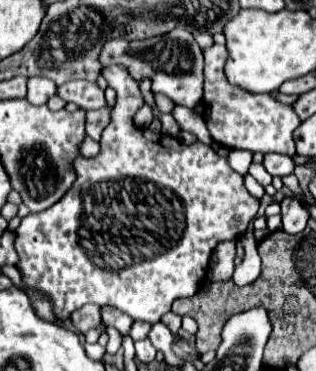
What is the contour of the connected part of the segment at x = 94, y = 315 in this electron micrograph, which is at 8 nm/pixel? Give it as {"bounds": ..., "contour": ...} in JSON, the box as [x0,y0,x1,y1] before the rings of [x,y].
{"bounds":[70,305,106,334],"contour":[[[84,305],[71,314],[70,320],[77,328],[77,330],[79,330],[83,334],[85,334],[87,330],[99,326],[103,327],[103,332],[106,332],[105,326],[103,325],[100,316],[100,307],[98,307],[97,305]]]}

